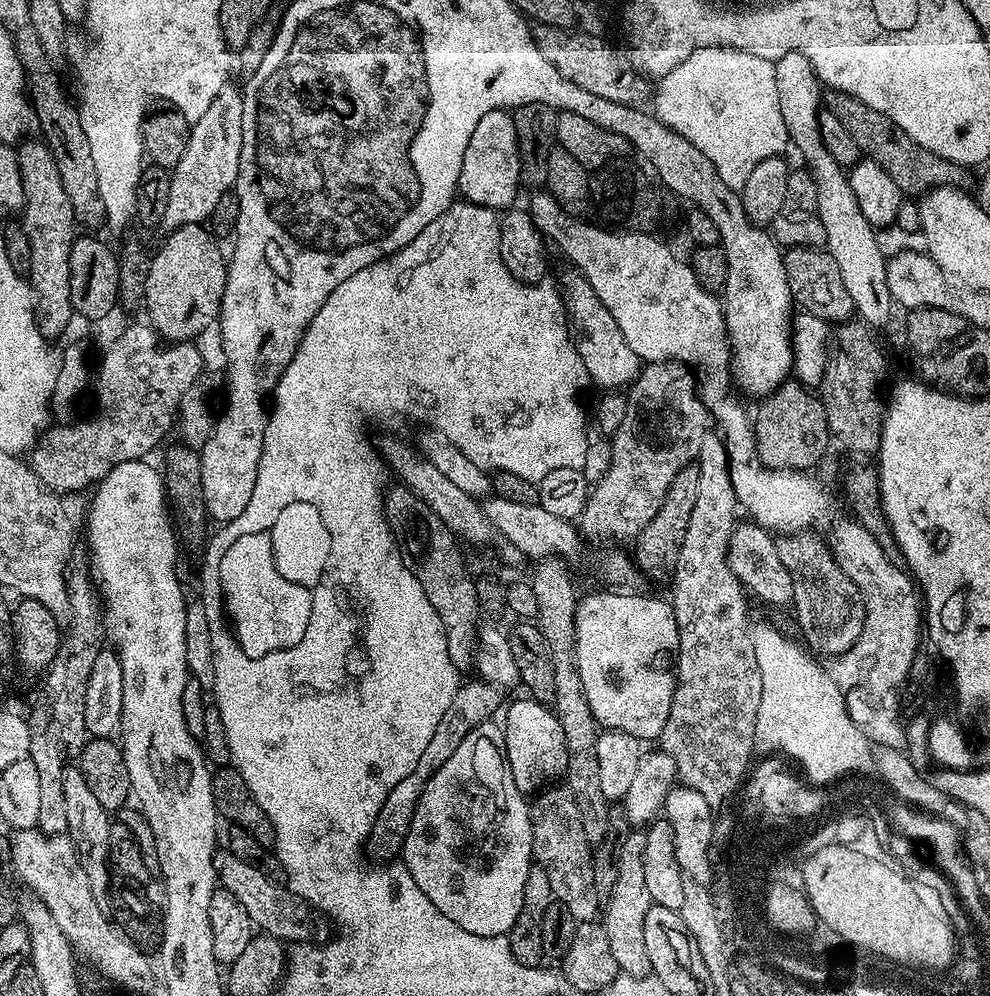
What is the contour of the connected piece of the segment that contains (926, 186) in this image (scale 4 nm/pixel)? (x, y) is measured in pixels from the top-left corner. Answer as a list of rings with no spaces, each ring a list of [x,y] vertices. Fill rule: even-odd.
[[[828,90],[823,93],[822,104],[827,111],[834,114],[834,118],[838,118],[838,122],[842,122],[842,126],[846,126],[846,131],[854,137],[854,142],[858,142],[861,153],[867,159],[878,162],[882,170],[886,170],[886,174],[894,178],[894,186],[898,186],[898,190],[905,197],[919,198],[931,188],[956,186],[961,183],[961,165],[951,164],[946,158],[918,146],[918,142],[914,142],[914,138],[910,138],[906,130],[890,122],[886,114],[878,114],[878,110],[858,102],[858,98],[845,92]]]

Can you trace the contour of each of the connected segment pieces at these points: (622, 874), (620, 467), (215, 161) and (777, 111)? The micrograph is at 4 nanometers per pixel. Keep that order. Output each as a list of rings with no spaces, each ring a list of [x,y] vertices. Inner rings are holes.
[[[629,831],[618,844],[618,883],[614,885],[614,894],[610,894],[602,908],[602,923],[606,930],[606,939],[610,942],[610,951],[614,954],[616,967],[623,975],[634,978],[652,975],[646,938],[642,935],[642,926],[646,926],[646,910],[650,910],[652,905],[650,890],[646,890],[646,870],[642,866],[644,855],[646,831]]]
[[[676,362],[645,363],[626,392],[626,414],[622,424],[610,436],[612,453],[610,468],[599,484],[591,485],[584,507],[582,523],[592,536],[613,536],[616,540],[639,537],[640,532],[658,514],[658,506],[668,493],[670,482],[685,466],[695,461],[702,450],[702,438],[709,433],[710,417],[697,391],[698,380],[687,367]]]
[[[232,82],[224,84],[222,90],[218,90],[218,98],[214,98],[214,102],[210,102],[210,107],[206,110],[206,114],[202,114],[202,118],[198,118],[198,122],[191,125],[192,133],[186,142],[186,150],[182,154],[180,161],[177,162],[176,167],[171,169],[170,199],[166,206],[166,214],[163,216],[162,222],[159,225],[165,233],[173,232],[176,228],[181,228],[187,224],[204,224],[205,222],[211,221],[212,215],[214,214],[214,206],[218,206],[218,198],[222,198],[222,194],[233,191],[236,187],[240,159],[242,158],[242,110],[244,109],[244,93],[239,87],[235,88],[234,84]]]
[[[700,48],[694,54],[690,54],[690,58],[686,58],[684,61],[681,62],[678,66],[674,66],[674,70],[670,70],[665,74],[665,76],[659,77],[658,84],[660,86],[657,88],[655,87],[654,90],[654,100],[656,96],[656,108],[654,107],[654,114],[657,116],[661,122],[664,123],[670,130],[674,130],[678,134],[682,134],[682,138],[686,138],[690,142],[694,142],[694,146],[698,146],[698,150],[702,150],[702,154],[706,154],[706,158],[710,158],[710,162],[714,162],[714,166],[720,171],[720,176],[724,181],[731,186],[739,190],[742,185],[746,182],[746,178],[750,178],[750,170],[754,170],[754,166],[758,166],[758,162],[762,162],[766,158],[770,158],[771,156],[779,156],[785,150],[784,147],[787,149],[789,147],[790,141],[788,138],[788,131],[786,130],[786,122],[782,122],[782,110],[778,106],[778,82],[776,81],[776,65],[771,60],[767,60],[766,58],[758,58],[758,54],[750,54],[749,52],[737,52],[735,48]]]

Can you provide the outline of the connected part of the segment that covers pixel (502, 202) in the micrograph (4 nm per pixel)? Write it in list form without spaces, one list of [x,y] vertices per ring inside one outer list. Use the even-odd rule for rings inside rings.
[[[499,108],[490,110],[474,126],[466,154],[462,158],[459,195],[467,203],[493,210],[508,210],[517,203],[516,191],[521,191],[518,134],[514,134],[511,111]],[[516,200],[516,201],[515,201]]]

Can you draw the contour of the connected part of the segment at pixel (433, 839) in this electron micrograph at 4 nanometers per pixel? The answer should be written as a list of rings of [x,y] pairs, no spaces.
[[[481,726],[470,730],[466,738],[462,738],[462,746],[450,754],[450,759],[440,767],[435,774],[426,782],[422,794],[418,798],[418,806],[414,810],[414,818],[410,818],[410,830],[404,839],[402,849],[402,863],[408,869],[408,873],[418,882],[418,890],[434,902],[434,906],[450,922],[462,926],[462,930],[470,930],[470,934],[479,936],[507,936],[509,930],[518,922],[518,914],[522,910],[522,898],[526,894],[526,874],[534,867],[532,854],[532,814],[529,801],[526,796],[518,790],[511,777],[511,768],[508,765],[507,754],[504,751],[504,733],[499,727]]]

